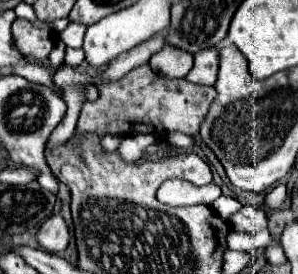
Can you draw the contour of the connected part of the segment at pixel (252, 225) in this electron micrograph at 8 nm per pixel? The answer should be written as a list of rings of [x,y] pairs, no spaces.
[[[244,205],[238,213],[234,213],[228,219],[232,231],[246,231],[246,233],[254,233],[266,227],[266,213],[258,207],[258,205]]]

